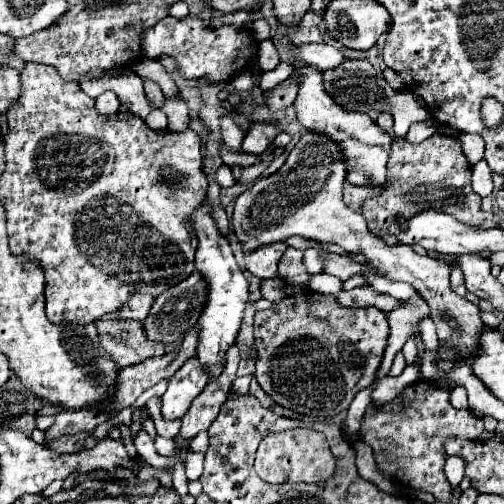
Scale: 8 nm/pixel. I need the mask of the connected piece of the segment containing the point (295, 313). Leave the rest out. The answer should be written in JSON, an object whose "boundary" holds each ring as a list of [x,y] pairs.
{"boundary":[[[299,294],[297,300],[283,298],[275,302],[275,308],[257,312],[253,318],[255,330],[255,378],[259,386],[281,406],[307,414],[313,418],[333,418],[345,412],[359,390],[369,386],[375,378],[379,362],[383,358],[383,350],[389,336],[389,324],[385,312],[379,308],[345,308],[331,294],[321,294],[313,298],[313,294]]]}

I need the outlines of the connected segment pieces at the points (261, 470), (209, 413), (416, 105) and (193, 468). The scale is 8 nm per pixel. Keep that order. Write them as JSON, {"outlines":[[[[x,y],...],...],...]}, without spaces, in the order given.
{"outlines":[[[[291,428],[271,436],[265,436],[259,444],[255,470],[269,484],[283,482],[319,482],[327,480],[335,472],[335,456],[329,450],[329,444],[321,432],[309,428]]],[[[231,346],[226,357],[227,364],[225,364],[225,370],[221,372],[221,376],[209,380],[209,384],[203,388],[203,392],[191,402],[187,416],[183,416],[183,420],[181,420],[183,426],[181,426],[179,434],[185,440],[195,438],[199,432],[203,432],[211,426],[211,422],[219,414],[223,400],[229,394],[229,388],[237,376],[235,372],[237,372],[239,360],[241,360],[239,349],[236,346]]],[[[345,60],[341,66],[325,70],[323,86],[325,86],[325,92],[331,94],[331,98],[339,106],[347,108],[349,112],[367,112],[367,110],[391,112],[395,118],[393,132],[397,134],[397,138],[405,138],[405,134],[413,122],[423,122],[431,116],[427,112],[427,106],[423,104],[423,100],[419,100],[417,96],[411,96],[411,92],[407,92],[407,94],[395,92],[387,84],[383,74],[377,68],[373,68],[373,64],[369,60]]],[[[187,450],[185,470],[187,470],[187,478],[189,478],[189,480],[199,480],[199,476],[201,476],[201,472],[203,472],[203,458],[205,458],[205,454]]]]}

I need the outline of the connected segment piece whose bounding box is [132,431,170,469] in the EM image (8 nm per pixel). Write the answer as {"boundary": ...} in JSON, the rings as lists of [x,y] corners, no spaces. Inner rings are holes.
{"boundary":[[[146,431],[132,435],[132,442],[136,447],[137,453],[148,465],[158,469],[165,469],[170,465],[168,457],[161,456],[157,453],[152,439]]]}

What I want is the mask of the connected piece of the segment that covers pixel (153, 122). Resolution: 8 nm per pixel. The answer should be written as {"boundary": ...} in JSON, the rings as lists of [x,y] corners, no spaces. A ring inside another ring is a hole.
{"boundary":[[[161,110],[152,111],[146,118],[146,124],[153,130],[166,130],[168,120]]]}

